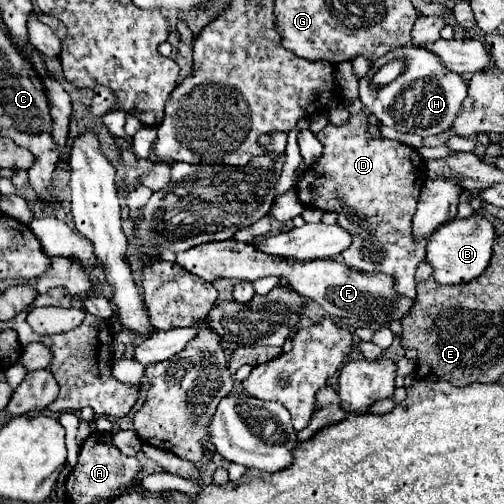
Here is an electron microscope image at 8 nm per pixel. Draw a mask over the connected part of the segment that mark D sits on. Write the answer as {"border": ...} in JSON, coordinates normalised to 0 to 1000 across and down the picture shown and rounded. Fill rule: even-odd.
{"border":[[[726,224],[698,228],[694,240],[675,252],[651,244],[627,268],[643,288],[639,312],[587,363],[587,383],[603,407],[679,423],[671,442],[702,462],[698,490],[679,502],[690,530],[718,542],[778,546],[786,585],[821,597],[821,538],[825,526],[841,518],[845,482],[825,482],[817,474],[817,431],[825,423],[833,375],[845,359],[845,335],[833,308],[817,292],[778,276],[738,276],[726,264],[726,252]],[[687,427],[722,427],[726,458],[702,438],[690,438]]]}

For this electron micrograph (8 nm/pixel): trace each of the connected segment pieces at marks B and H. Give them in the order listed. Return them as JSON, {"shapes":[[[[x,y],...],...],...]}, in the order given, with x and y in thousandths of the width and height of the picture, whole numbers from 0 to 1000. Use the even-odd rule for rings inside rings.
{"shapes":[[[[937,427],[929,435],[897,435],[857,474],[849,474],[849,506],[845,518],[861,534],[861,554],[877,565],[913,565],[952,550],[976,514],[976,478],[984,466],[976,462],[976,442],[956,427]]],[[[821,85],[770,101],[762,113],[754,113],[746,125],[738,125],[730,149],[714,157],[714,200],[722,204],[726,220],[734,220],[766,252],[782,252],[798,264],[829,264],[833,272],[869,268],[877,260],[889,260],[897,252],[901,236],[909,232],[925,188],[929,188],[929,173],[925,173],[921,157],[909,145],[889,141],[865,105],[857,105],[841,93],[829,93]],[[786,113],[806,121],[802,145],[794,153],[786,153],[778,165],[762,169],[762,173],[746,173],[746,188],[742,188],[742,169],[738,169],[742,145]]]]}

